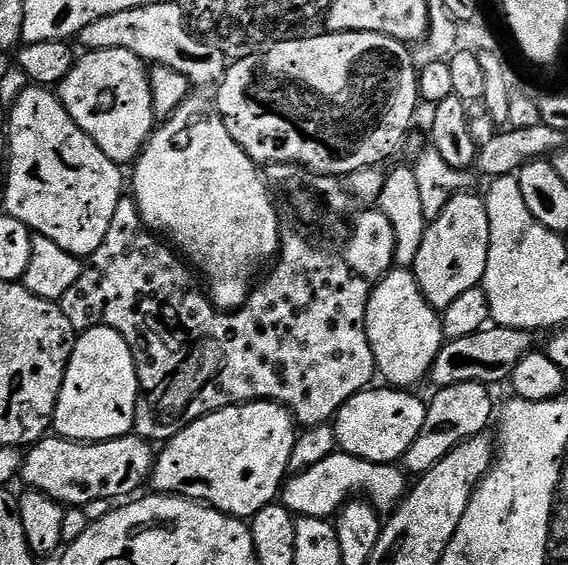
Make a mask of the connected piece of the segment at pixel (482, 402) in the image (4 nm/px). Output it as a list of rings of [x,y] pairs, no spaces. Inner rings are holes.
[[[457,383],[444,389],[436,388],[434,392],[435,398],[427,401],[425,427],[421,427],[421,435],[417,435],[407,454],[401,458],[406,472],[411,475],[428,473],[434,465],[441,463],[441,459],[445,459],[445,455],[449,455],[449,451],[453,451],[453,447],[484,432],[490,421],[492,424],[496,412],[491,402],[492,390],[481,383]]]

